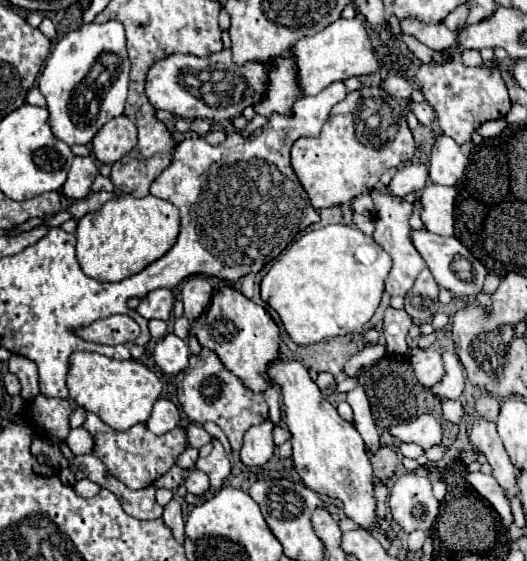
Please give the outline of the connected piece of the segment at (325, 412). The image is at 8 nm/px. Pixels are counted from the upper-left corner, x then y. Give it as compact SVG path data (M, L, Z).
M277 359L269 367L269 375L273 383L277 383L283 391L287 417L285 421L293 441L293 461L303 483L317 493L341 499L343 513L363 529L373 529L373 525L379 523L387 537L395 537L397 525L393 525L387 519L377 521L371 479L373 471L365 453L365 443L357 433L355 425L339 417L337 409L321 395L321 389L315 385L315 381L311 381L309 371L299 361Z

